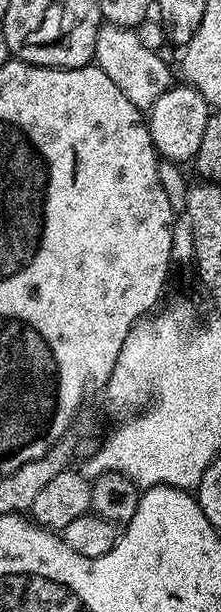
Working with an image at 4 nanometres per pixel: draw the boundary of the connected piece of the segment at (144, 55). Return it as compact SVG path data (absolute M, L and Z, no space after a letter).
M103 23L97 30L99 33L95 40L94 64L105 71L113 83L117 83L117 87L124 92L125 99L129 99L141 111L150 110L157 99L173 86L170 67L162 61L159 53L149 51L149 47L142 45L134 29Z

